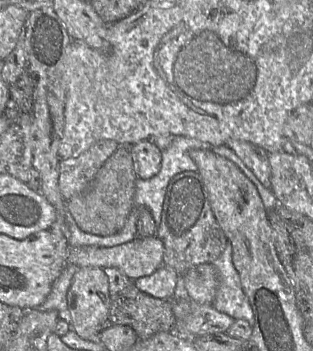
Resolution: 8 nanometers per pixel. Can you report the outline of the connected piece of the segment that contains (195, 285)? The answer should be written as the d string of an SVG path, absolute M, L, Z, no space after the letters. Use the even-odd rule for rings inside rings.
M228 241L224 251L212 263L201 264L183 275L185 288L190 298L198 304L210 304L217 311L236 319L244 319L254 326L254 315L248 298L241 287L239 274L232 261L232 246Z

